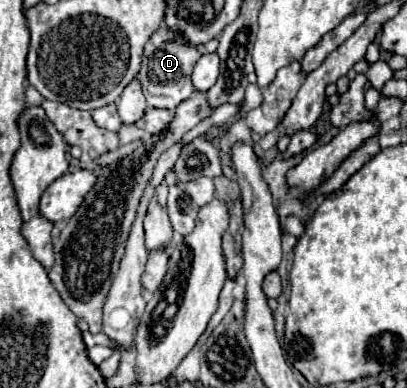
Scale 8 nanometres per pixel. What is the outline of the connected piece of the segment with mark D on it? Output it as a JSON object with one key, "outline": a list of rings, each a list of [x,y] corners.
{"outline":[[[159,27],[157,33],[149,39],[149,43],[145,47],[141,71],[137,75],[143,85],[147,105],[159,107],[159,109],[175,109],[181,101],[189,99],[191,93],[195,91],[191,85],[191,71],[193,71],[199,57],[201,57],[199,49],[187,45],[177,31]]]}

